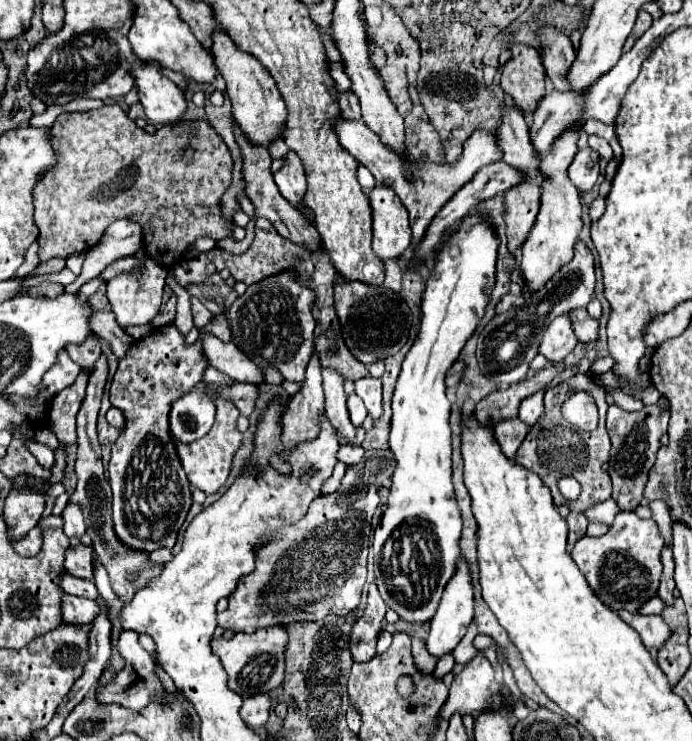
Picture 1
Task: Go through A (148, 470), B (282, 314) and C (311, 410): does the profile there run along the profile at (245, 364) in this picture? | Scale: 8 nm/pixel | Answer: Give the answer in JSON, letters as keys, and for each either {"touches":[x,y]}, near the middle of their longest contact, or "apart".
{"A":{"touches":[204,352]},"B":{"touches":[245,355]},"C":"apart"}

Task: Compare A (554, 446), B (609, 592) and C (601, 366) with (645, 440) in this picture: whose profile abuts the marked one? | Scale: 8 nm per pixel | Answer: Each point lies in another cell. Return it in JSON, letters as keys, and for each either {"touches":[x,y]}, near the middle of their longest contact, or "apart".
{"A":{"touches":[607,433]},"B":{"touches":[626,510]},"C":"apart"}

